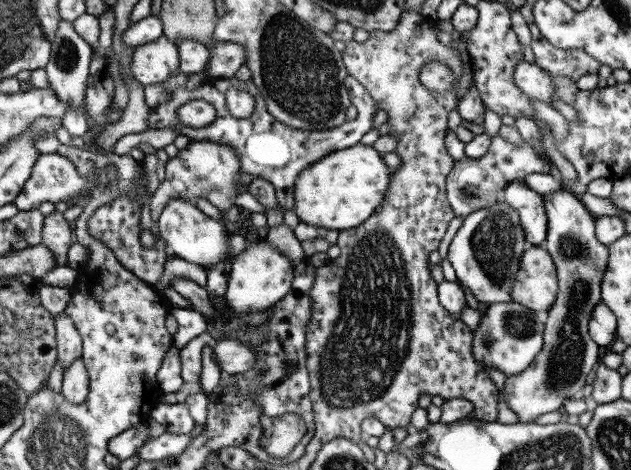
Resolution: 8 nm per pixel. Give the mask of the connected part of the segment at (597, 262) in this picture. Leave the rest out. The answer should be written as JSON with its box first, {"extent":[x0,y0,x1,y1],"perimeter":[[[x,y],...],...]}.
{"extent":[501,188,609,423],"perimeter":[[[562,188],[555,193],[546,193],[543,197],[548,219],[547,235],[543,247],[554,259],[558,292],[553,307],[548,311],[547,322],[544,323],[543,349],[525,371],[507,376],[503,393],[501,393],[509,407],[518,415],[521,423],[535,422],[540,415],[561,410],[563,402],[567,398],[580,396],[586,385],[585,377],[597,363],[598,357],[603,355],[601,347],[590,336],[588,323],[593,310],[602,302],[602,277],[607,269],[609,248],[596,238],[596,216],[581,203],[577,194]]]}

